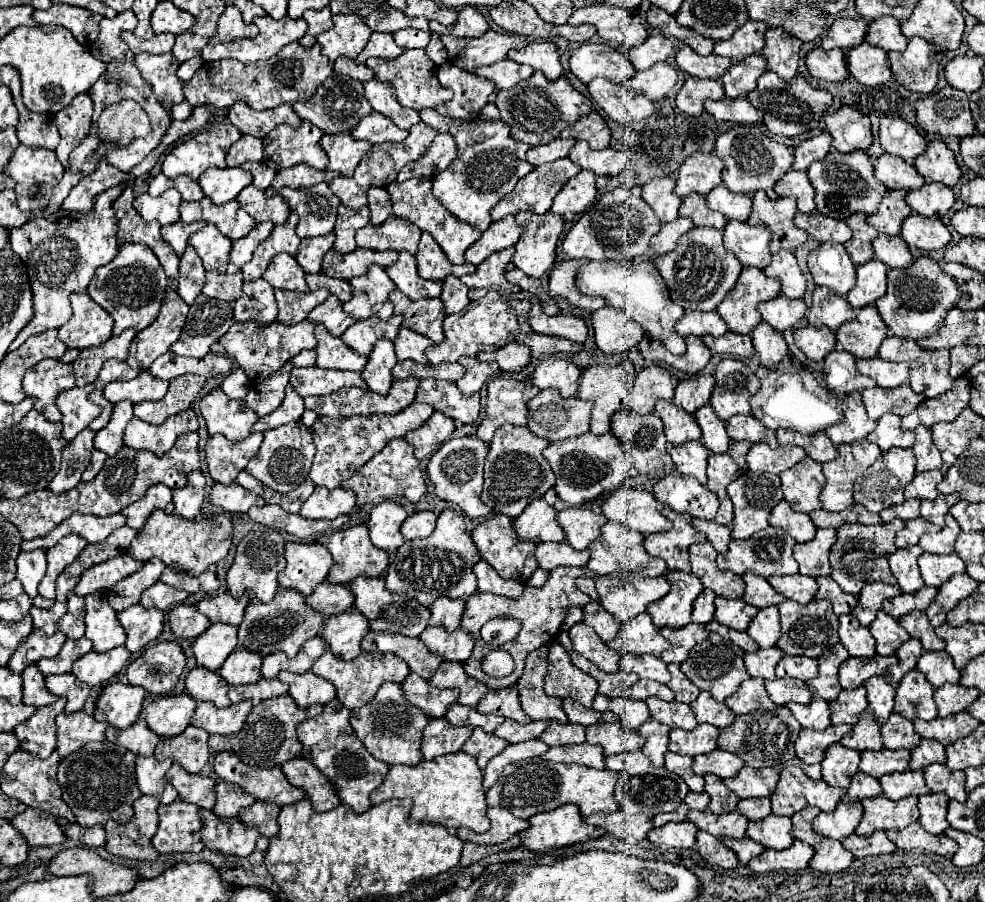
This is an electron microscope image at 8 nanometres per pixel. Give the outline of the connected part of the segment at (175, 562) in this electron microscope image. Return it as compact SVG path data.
M209 506L209 520L207 518L187 520L177 514L167 514L165 510L155 510L149 516L147 524L133 538L129 554L141 562L161 558L167 566L197 576L205 572L211 564L217 564L227 556L231 548L231 538L233 538L231 520L225 516L225 512L219 512L213 506Z

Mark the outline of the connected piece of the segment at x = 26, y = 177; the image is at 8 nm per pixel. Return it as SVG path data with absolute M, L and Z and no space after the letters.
M19 144L19 148L15 150L11 162L5 168L5 174L11 176L17 182L17 202L21 206L21 210L31 210L31 212L41 212L45 210L45 206L49 204L49 198L53 194L53 186L61 180L63 176L63 166L61 162L57 162L57 156L53 150L47 148L33 148L33 146L25 146Z

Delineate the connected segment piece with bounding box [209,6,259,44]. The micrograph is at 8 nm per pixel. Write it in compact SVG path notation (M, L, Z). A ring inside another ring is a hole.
M227 6L217 22L217 34L209 42L219 44L219 42L231 42L237 38L255 38L257 32L259 30L255 24L245 24L241 20L241 12L237 10L237 6Z

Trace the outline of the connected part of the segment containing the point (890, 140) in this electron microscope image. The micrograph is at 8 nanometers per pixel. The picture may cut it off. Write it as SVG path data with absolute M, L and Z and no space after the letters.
M881 118L879 142L885 152L893 156L901 156L905 160L917 158L925 152L927 142L917 132L917 128L903 118Z

